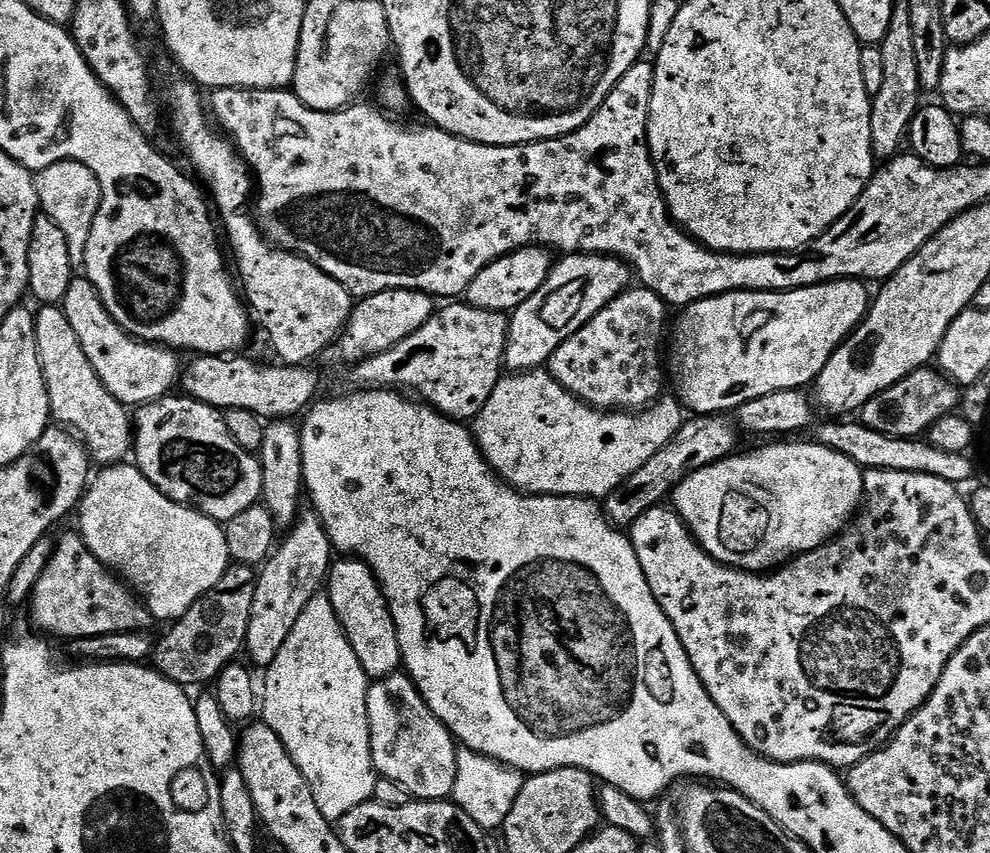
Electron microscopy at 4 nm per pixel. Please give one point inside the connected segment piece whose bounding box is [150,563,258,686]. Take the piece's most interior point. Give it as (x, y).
(200, 644)

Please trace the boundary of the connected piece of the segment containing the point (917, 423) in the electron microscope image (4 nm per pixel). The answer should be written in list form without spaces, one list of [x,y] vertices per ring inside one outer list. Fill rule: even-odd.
[[[925,366],[914,370],[906,378],[902,378],[902,382],[890,386],[890,390],[886,390],[865,402],[864,407],[858,413],[858,420],[870,430],[878,430],[878,434],[890,434],[907,440],[920,438],[927,433],[929,428],[933,428],[942,417],[951,416],[959,409],[961,395],[961,389],[956,381],[948,379],[939,367]]]

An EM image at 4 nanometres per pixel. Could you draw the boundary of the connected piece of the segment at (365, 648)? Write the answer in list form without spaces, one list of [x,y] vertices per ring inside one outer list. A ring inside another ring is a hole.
[[[340,558],[332,565],[328,574],[326,595],[334,606],[334,614],[338,614],[338,622],[354,650],[358,654],[358,662],[362,662],[362,670],[375,682],[395,676],[401,671],[400,647],[396,623],[392,611],[388,609],[388,599],[372,573],[372,567],[363,560]]]

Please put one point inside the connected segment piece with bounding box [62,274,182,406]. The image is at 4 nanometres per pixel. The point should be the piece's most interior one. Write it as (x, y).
(137, 373)

